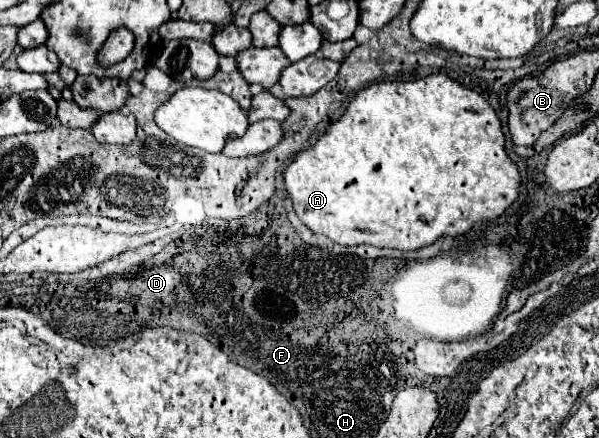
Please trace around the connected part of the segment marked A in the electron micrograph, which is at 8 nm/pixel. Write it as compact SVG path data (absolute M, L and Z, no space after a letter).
M429 75L417 81L385 81L375 83L355 95L355 99L349 103L345 115L331 123L327 133L311 145L307 151L299 153L295 161L285 169L285 185L293 199L293 207L297 211L297 217L319 235L325 235L341 245L375 245L375 247L389 247L389 249L401 249L401 251L415 251L427 245L433 245L439 237L461 237L473 229L475 223L487 223L505 213L511 203L521 193L521 175L515 165L515 161L505 151L505 135L501 129L501 121L487 99L483 99L473 89L449 79L447 75Z

